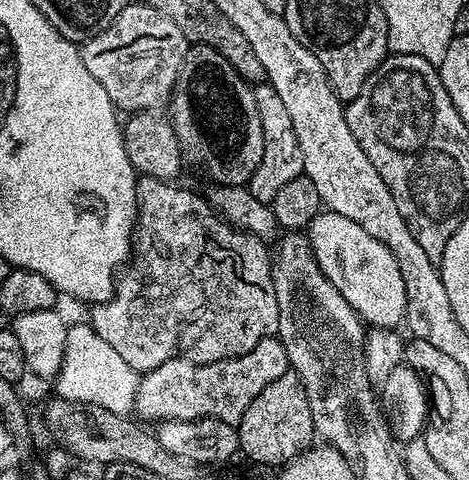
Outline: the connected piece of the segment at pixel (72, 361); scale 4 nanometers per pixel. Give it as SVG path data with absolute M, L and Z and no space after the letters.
M71 325L64 344L63 364L56 377L57 397L67 398L77 404L99 406L108 412L129 415L134 409L134 397L138 391L139 371L124 361L116 353L116 348L108 340L100 340L93 326Z

